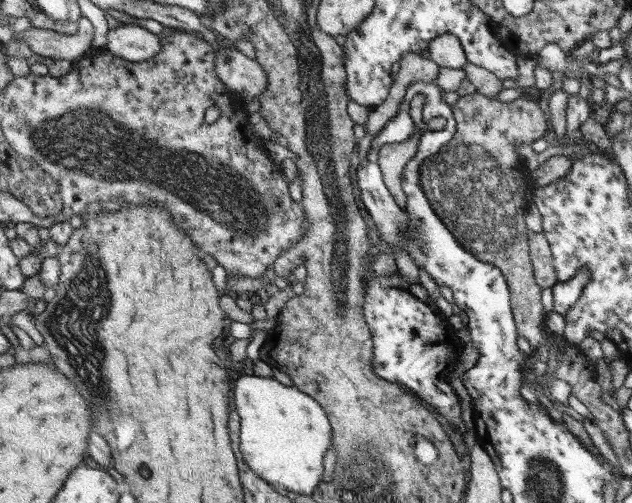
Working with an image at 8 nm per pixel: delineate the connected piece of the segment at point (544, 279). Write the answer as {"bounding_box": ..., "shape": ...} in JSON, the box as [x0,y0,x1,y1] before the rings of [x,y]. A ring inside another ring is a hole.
{"bounding_box":[526,233,557,289],"shape":[[[542,233],[526,234],[528,258],[532,266],[532,274],[537,286],[542,289],[551,288],[557,282],[557,275],[551,264],[551,252],[548,242]]]}

